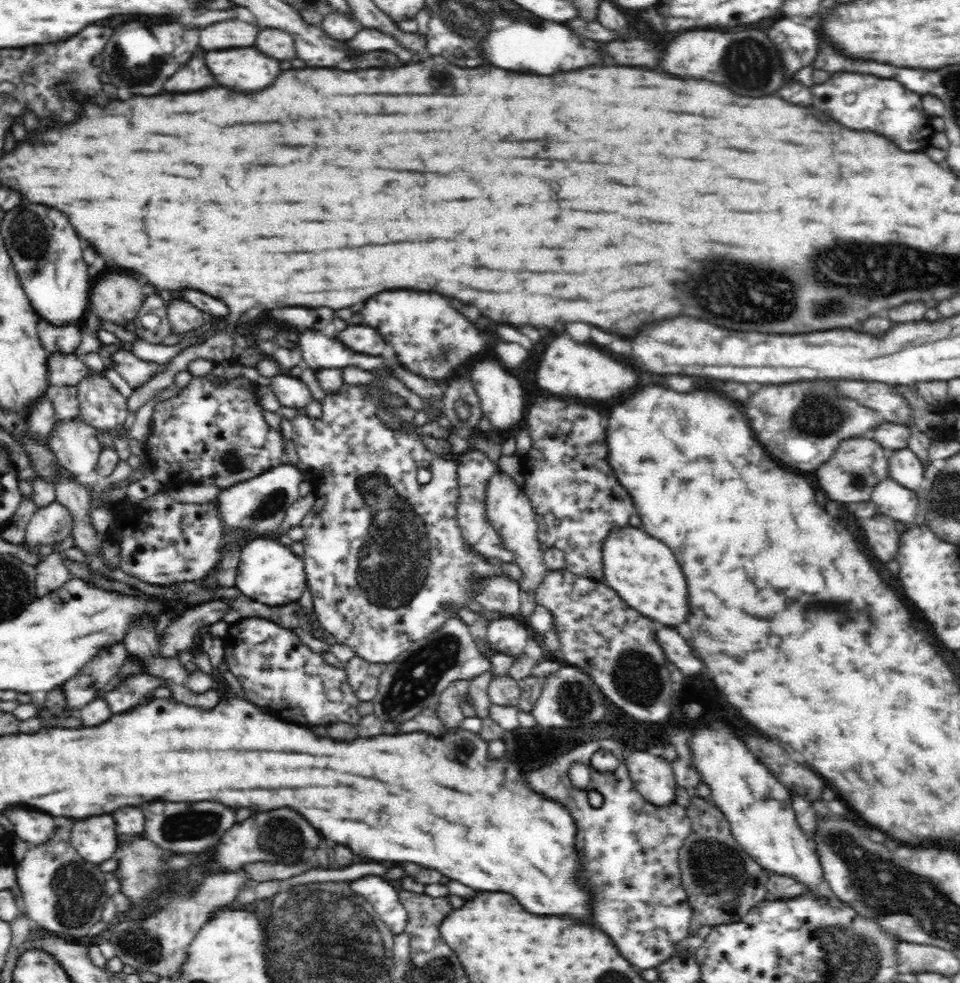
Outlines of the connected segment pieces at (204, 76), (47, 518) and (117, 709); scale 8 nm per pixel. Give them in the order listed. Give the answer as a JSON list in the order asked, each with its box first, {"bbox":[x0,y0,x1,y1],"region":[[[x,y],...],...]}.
[{"bbox":[164,52,212,92],"region":[[[200,52],[192,54],[192,58],[174,74],[174,78],[164,84],[168,92],[192,92],[208,86],[212,86],[212,76],[208,76],[208,66],[204,64],[204,56],[200,56]]]},{"bbox":[22,502,72,550],"region":[[[57,502],[40,508],[29,520],[22,545],[32,550],[34,547],[48,545],[52,548],[64,542],[72,532],[72,515]]]},{"bbox":[103,673,169,715],"region":[[[146,673],[124,679],[108,691],[103,699],[113,715],[124,714],[141,705],[142,698],[152,690],[166,687],[169,688],[169,680]]]}]

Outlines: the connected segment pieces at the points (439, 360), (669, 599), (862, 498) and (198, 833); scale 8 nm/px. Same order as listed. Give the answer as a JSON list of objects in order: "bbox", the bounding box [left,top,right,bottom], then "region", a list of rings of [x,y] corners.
[{"bbox":[362,290,494,383],"region":[[[390,290],[372,296],[362,310],[364,322],[376,329],[386,344],[392,346],[404,368],[436,383],[450,382],[454,376],[466,375],[474,357],[494,350],[482,332],[486,324],[472,324],[466,316],[450,306],[450,302],[434,292]]]},{"bbox":[603,527,688,626],"region":[[[636,527],[612,528],[603,545],[604,582],[616,588],[624,602],[640,614],[666,626],[678,626],[688,616],[688,590],[672,550]]]},{"bbox":[816,437,889,503],"region":[[[849,437],[842,440],[832,458],[824,461],[816,470],[818,486],[828,494],[830,500],[836,500],[836,502],[861,503],[871,501],[874,487],[881,480],[889,477],[888,464],[883,446],[874,440]]]},{"bbox":[142,801,238,854],"region":[[[163,801],[164,812],[153,814],[148,810],[149,804],[142,804],[144,815],[144,832],[148,839],[154,841],[158,847],[172,849],[172,852],[186,854],[188,852],[202,852],[210,846],[215,846],[220,836],[232,825],[238,822],[238,809],[230,808],[216,801]]]}]

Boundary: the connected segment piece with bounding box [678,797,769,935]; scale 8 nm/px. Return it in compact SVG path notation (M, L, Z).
M691 797L686 813L691 822L691 832L679 850L678 866L692 908L690 935L696 935L702 926L716 927L731 924L737 919L736 909L740 908L738 900L740 896L749 893L740 892L742 882L746 882L748 888L754 886L754 892L758 892L755 896L760 908L767 893L766 881L769 875L736 843L724 813L713 802Z

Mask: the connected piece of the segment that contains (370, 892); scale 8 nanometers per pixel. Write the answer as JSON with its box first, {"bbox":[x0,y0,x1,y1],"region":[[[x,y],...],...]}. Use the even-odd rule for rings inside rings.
{"bbox":[350,876,408,936],"region":[[[364,876],[350,882],[350,888],[362,894],[374,906],[378,918],[396,936],[405,933],[408,923],[407,910],[400,903],[398,890],[380,876]]]}

